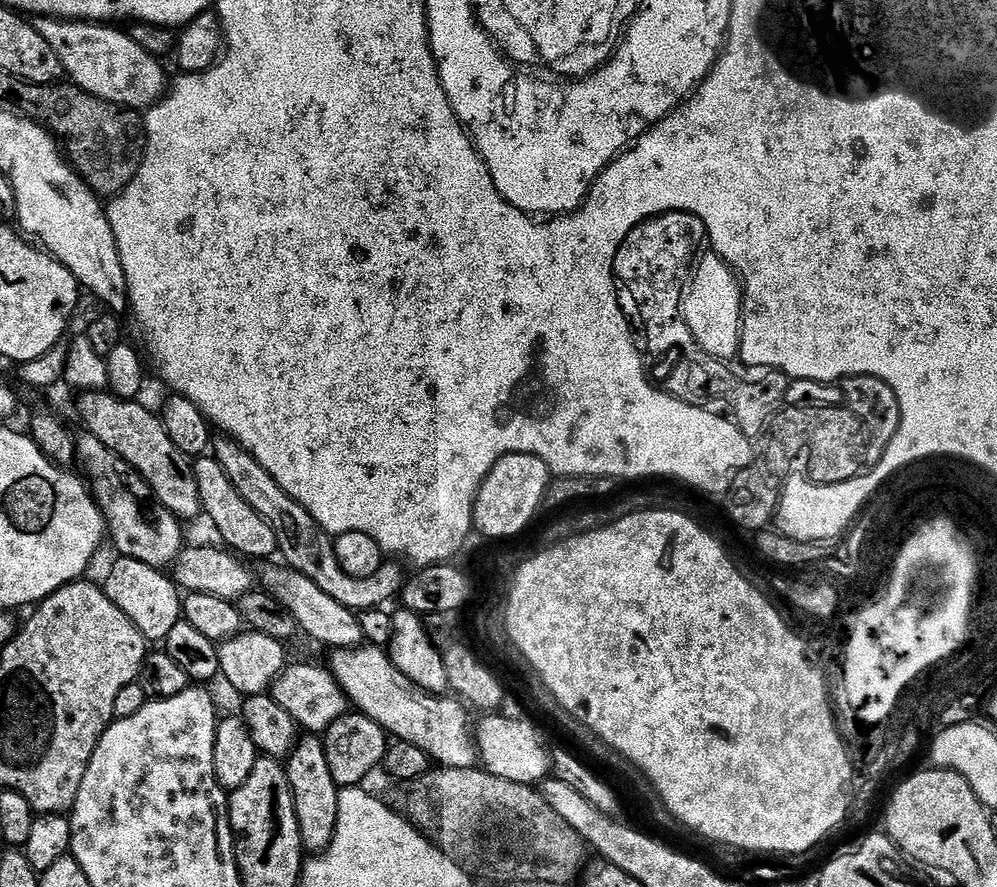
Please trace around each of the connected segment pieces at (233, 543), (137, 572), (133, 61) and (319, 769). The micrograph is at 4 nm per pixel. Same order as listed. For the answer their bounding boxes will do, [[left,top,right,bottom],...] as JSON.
[[194,458,278,561],[103,559,182,642],[35,18,165,110],[286,736,339,854]]

